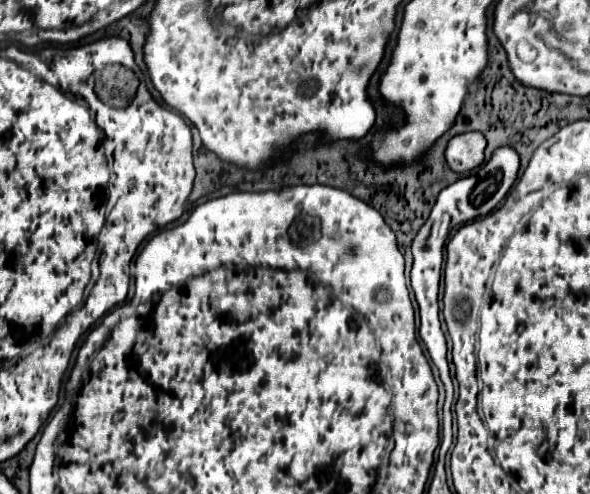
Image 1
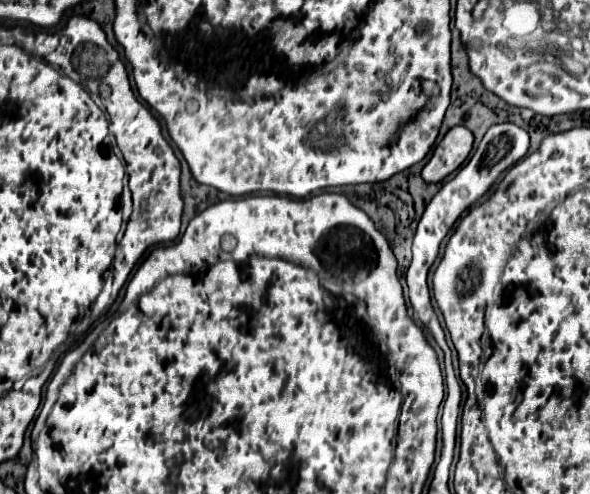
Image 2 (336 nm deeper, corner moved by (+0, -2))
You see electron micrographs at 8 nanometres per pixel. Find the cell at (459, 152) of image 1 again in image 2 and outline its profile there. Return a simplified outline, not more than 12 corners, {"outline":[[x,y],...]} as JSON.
{"outline":[[453,126],[437,144],[421,176],[441,182],[473,148],[473,134]]}

